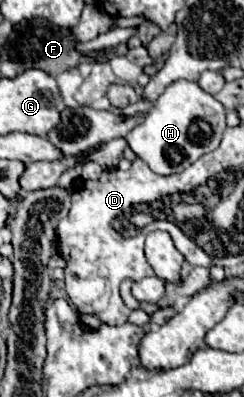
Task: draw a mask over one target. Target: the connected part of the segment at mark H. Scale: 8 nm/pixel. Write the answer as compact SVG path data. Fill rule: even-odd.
M174 81L156 99L154 107L148 111L144 121L136 125L126 141L132 151L142 157L148 167L158 175L172 175L184 171L202 155L214 151L220 145L222 133L226 129L226 111L220 101L210 93L200 89L194 81Z

